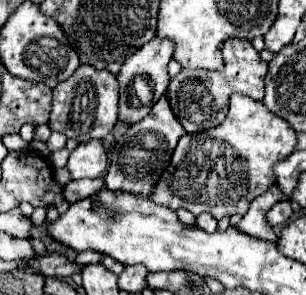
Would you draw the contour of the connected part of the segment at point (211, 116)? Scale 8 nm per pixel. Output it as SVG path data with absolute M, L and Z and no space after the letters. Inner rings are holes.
M229 38L225 50L225 68L221 72L209 70L181 70L171 78L167 96L175 118L181 122L187 134L197 134L219 126L225 120L225 104L233 92L249 94L253 100L263 100L263 80L267 74L267 62L261 60L259 52L251 46L249 40Z

